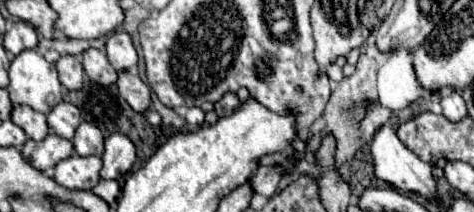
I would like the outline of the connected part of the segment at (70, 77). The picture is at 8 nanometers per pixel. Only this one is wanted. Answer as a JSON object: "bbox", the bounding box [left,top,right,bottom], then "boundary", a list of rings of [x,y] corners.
{"bbox":[55,55,83,91],"boundary":[[[61,55],[55,63],[55,69],[59,73],[59,81],[65,89],[77,91],[83,85],[83,65],[73,55]]]}

